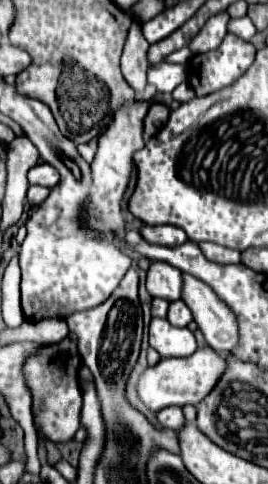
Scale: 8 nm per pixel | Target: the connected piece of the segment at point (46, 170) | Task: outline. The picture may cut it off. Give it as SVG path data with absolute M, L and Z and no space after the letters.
M40 163L28 171L28 181L30 181L30 185L42 185L42 187L52 189L60 181L60 175L52 165Z

